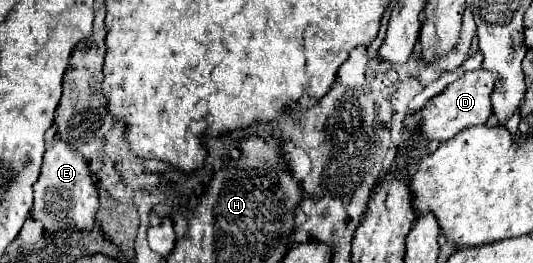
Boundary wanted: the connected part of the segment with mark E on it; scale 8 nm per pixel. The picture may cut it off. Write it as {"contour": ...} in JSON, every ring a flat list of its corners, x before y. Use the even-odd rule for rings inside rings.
{"contour":[[61,138,53,140,53,146,45,152,41,176,35,184,35,204,33,218,43,222,45,230,57,230,65,224,73,224,79,230,91,230,95,224,95,214,99,208,99,194,89,172,87,160]]}

